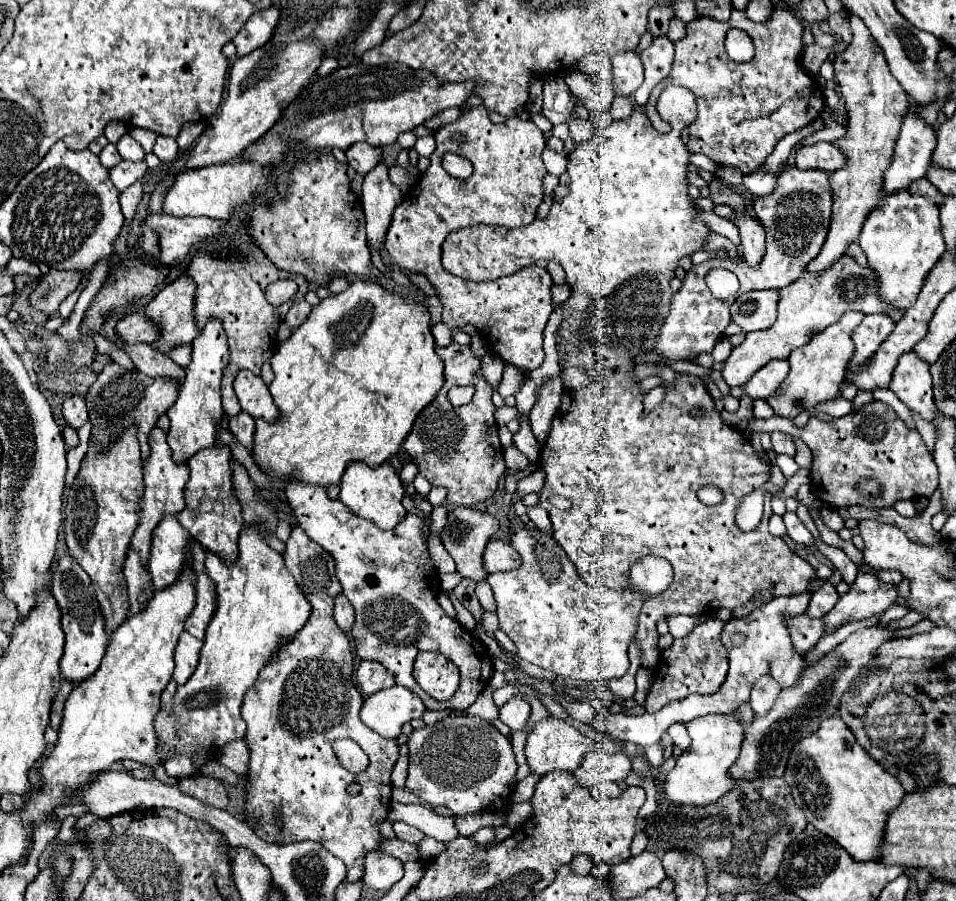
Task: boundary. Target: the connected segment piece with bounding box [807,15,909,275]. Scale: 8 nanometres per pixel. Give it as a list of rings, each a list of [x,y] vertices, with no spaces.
[[[856,15],[849,17],[853,41],[845,53],[835,57],[835,79],[839,91],[845,99],[849,111],[849,123],[845,137],[835,141],[835,147],[843,149],[847,165],[831,173],[831,195],[833,195],[833,213],[829,233],[821,253],[807,265],[809,273],[823,273],[837,259],[841,259],[847,247],[859,237],[865,217],[879,203],[879,189],[883,189],[883,169],[891,161],[891,149],[895,147],[895,137],[899,135],[899,125],[909,109],[909,97],[891,75],[889,65],[877,41],[871,37],[869,29]]]

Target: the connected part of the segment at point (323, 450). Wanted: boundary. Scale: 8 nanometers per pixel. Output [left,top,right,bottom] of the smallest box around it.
[253,281,443,485]

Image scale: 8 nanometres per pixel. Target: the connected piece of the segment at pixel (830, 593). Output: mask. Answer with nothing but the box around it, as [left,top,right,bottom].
[807,583,839,617]

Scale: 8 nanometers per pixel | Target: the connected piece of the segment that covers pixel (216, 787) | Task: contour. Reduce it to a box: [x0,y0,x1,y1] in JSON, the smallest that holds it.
[179,775,229,809]

